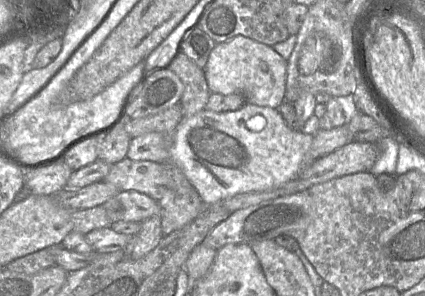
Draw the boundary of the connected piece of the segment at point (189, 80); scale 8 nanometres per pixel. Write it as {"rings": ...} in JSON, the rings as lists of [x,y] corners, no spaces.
{"rings":[[[182,52],[176,55],[167,68],[177,74],[184,84],[184,92],[180,100],[183,117],[192,117],[205,109],[211,92],[204,70],[197,67]]]}

